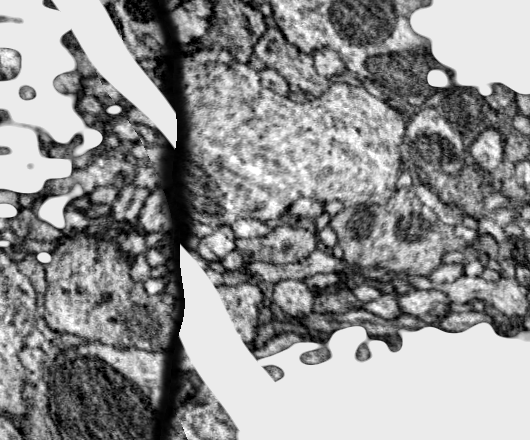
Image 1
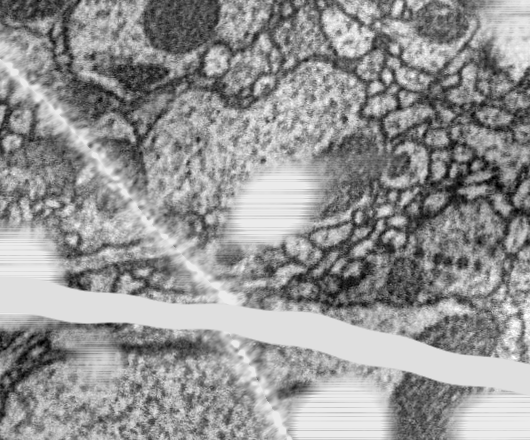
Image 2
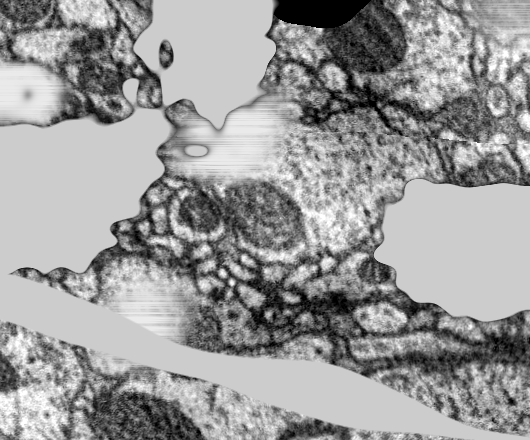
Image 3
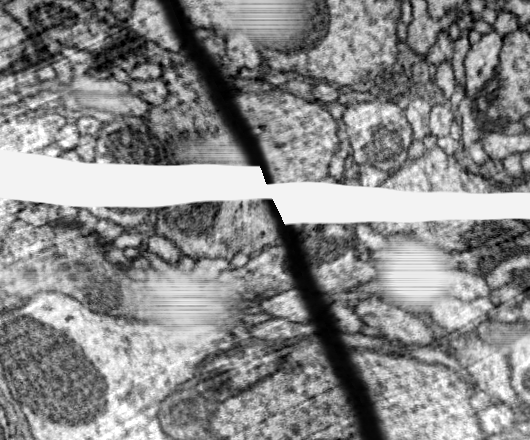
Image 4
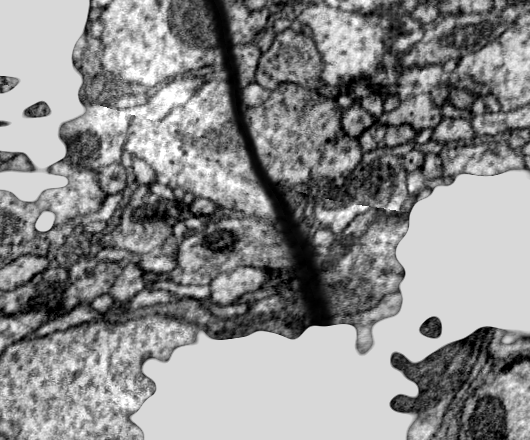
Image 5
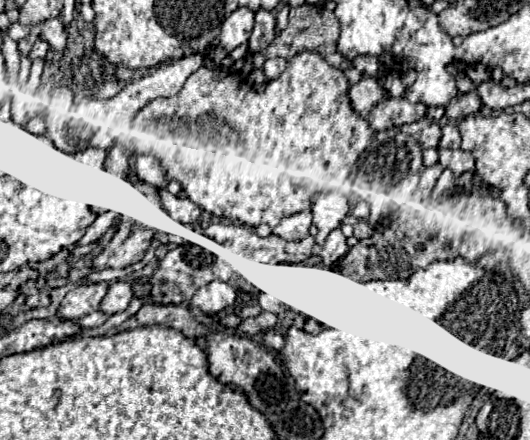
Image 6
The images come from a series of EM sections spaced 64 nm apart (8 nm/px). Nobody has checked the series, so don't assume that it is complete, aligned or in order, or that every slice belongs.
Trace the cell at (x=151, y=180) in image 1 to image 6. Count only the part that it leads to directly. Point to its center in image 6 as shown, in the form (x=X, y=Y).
(x=429, y=138)

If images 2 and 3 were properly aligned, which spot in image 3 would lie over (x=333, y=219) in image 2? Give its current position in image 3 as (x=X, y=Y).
(x=267, y=256)

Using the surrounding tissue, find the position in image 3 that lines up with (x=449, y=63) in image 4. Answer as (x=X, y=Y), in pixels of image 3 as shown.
(x=524, y=93)

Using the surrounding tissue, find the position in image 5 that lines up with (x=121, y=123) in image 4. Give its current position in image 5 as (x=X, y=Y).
(x=387, y=159)

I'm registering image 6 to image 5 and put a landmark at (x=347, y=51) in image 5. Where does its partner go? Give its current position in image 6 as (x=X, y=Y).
(x=364, y=21)

